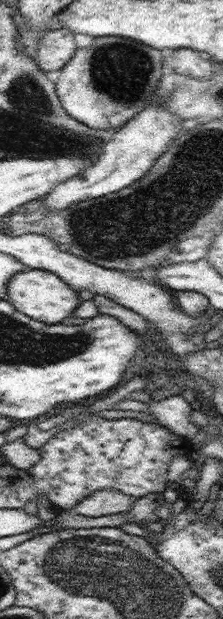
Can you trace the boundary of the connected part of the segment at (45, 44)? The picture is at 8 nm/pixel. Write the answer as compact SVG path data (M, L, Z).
M70 29L49 30L39 38L37 64L44 72L61 70L73 58L76 49Z

